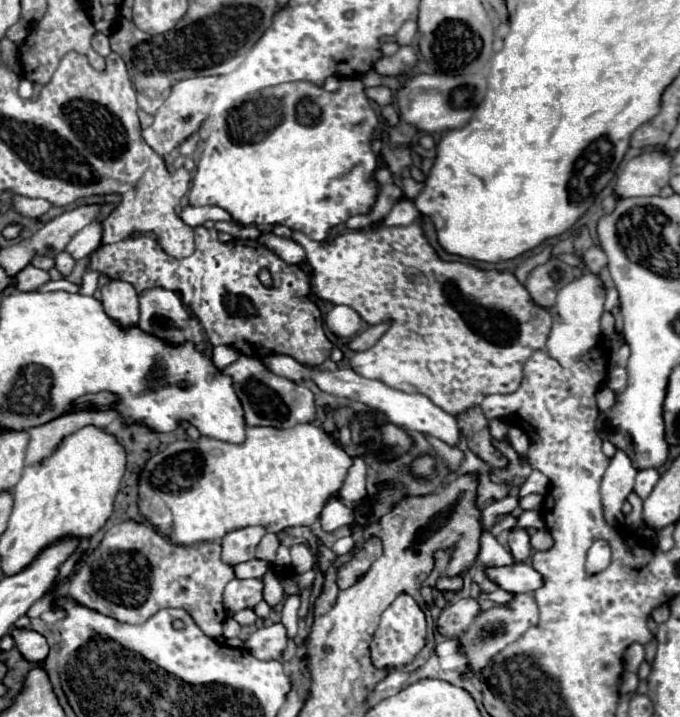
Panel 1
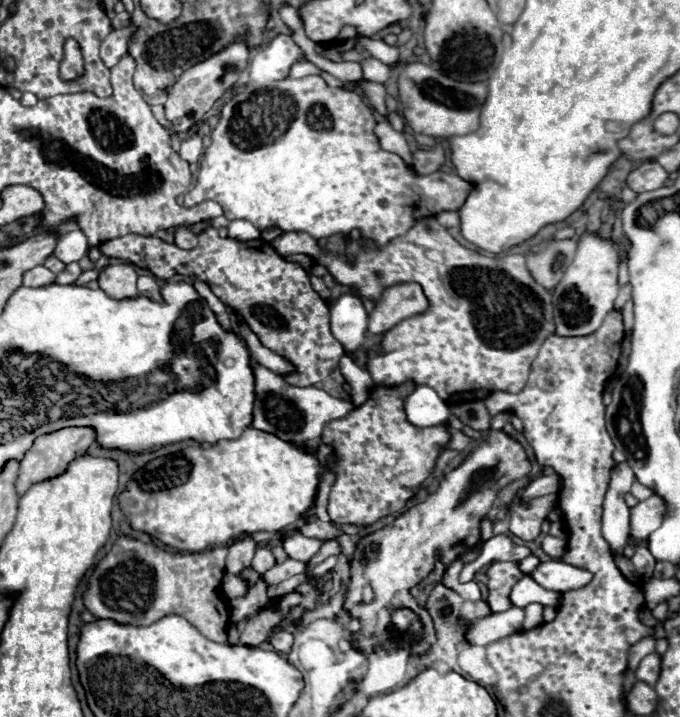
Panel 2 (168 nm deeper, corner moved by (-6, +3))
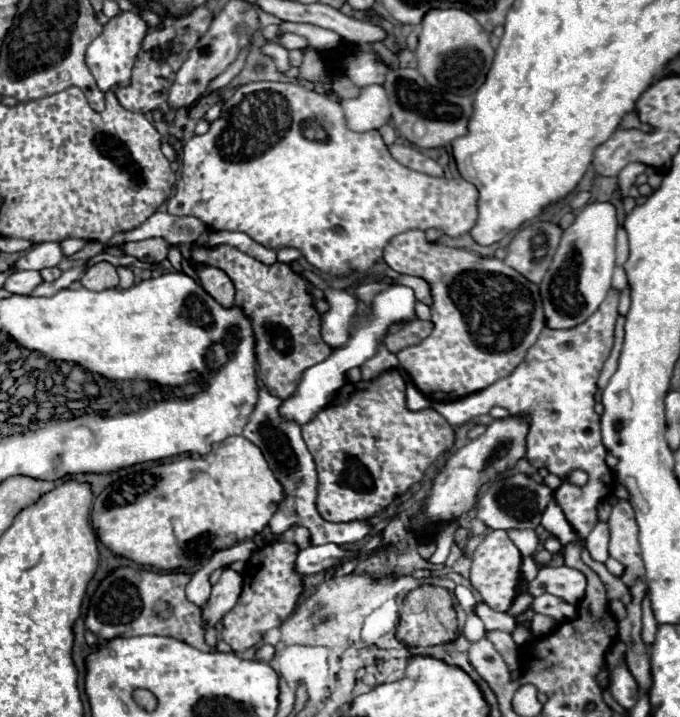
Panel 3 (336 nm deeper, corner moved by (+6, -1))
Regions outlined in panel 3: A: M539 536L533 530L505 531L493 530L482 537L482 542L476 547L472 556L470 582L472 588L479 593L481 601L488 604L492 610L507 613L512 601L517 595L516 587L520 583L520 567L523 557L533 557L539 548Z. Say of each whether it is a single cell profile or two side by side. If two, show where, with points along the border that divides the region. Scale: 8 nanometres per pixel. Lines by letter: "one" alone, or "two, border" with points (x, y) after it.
A: two, border (508, 532), (508, 536), (522, 557)

